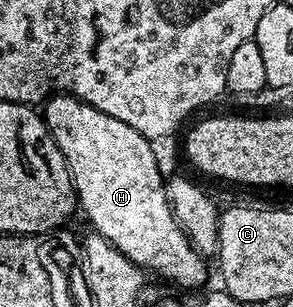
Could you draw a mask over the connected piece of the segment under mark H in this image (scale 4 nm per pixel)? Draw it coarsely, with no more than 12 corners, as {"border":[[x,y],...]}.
{"border":[[66,93],[41,114],[125,258],[202,288],[152,140]]}

